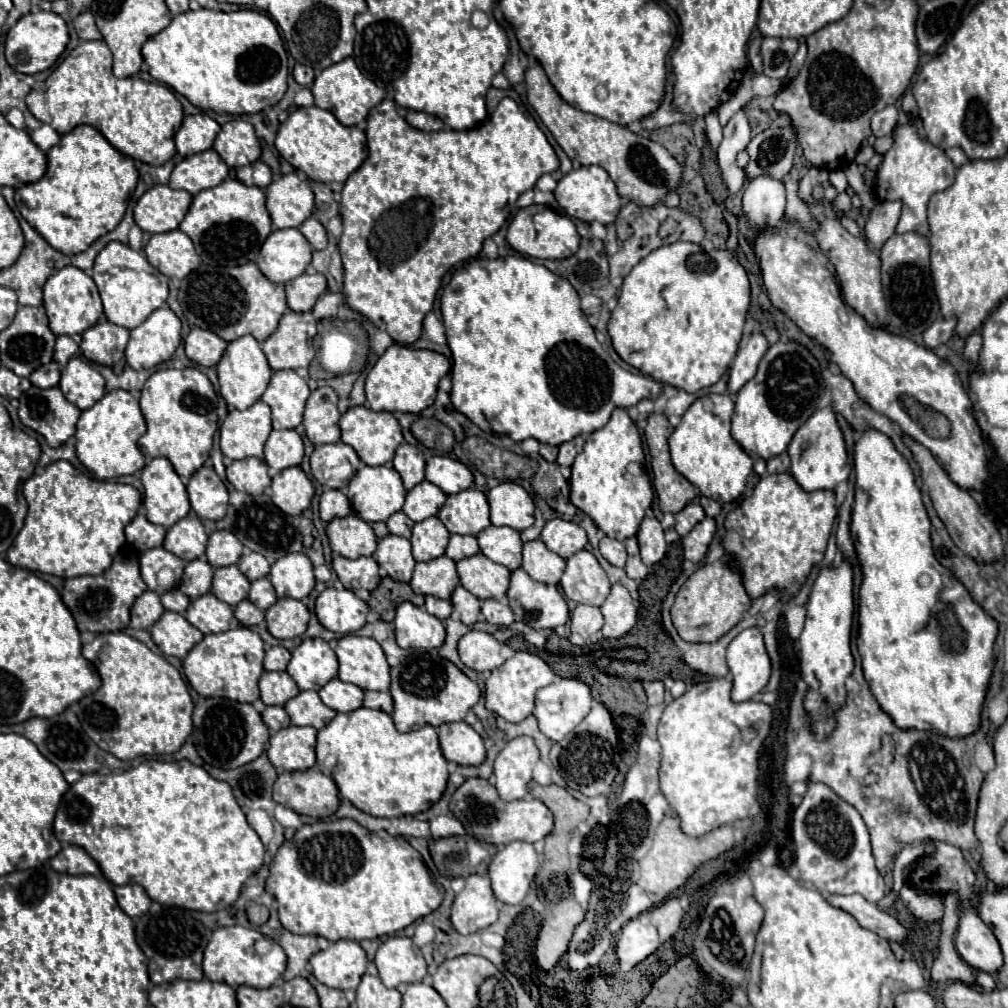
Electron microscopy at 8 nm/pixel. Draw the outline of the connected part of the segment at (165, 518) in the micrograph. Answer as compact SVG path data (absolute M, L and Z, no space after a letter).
M153 458L143 468L141 482L145 488L143 506L149 522L169 528L189 514L187 490L167 458Z

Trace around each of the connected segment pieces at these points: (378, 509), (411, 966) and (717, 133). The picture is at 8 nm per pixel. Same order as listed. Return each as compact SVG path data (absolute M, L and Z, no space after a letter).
M385 464L385 466L363 466L363 468L359 468L357 474L349 480L345 494L347 494L355 514L361 520L385 522L393 512L401 510L407 490L403 488L403 482L401 482L401 476L397 474L397 470L393 470L393 466L389 466L389 464Z
M391 936L385 940L375 954L375 964L383 984L389 988L421 982L427 974L427 964L419 946L407 936Z
M717 112L709 114L705 118L705 124L707 124L707 138L709 138L709 144L713 148L713 152L719 150L719 144L723 140L723 134L721 134L721 126L719 126L719 120L717 120Z

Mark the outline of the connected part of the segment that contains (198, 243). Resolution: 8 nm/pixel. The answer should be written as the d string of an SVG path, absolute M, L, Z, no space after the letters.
M223 180L221 184L193 196L191 208L179 224L179 230L193 240L199 258L209 266L241 266L253 262L259 254L261 242L265 242L271 232L265 192L257 186L245 186L239 180Z

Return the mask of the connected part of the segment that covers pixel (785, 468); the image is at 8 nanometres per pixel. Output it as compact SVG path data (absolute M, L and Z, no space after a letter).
M787 454L767 460L767 474L783 474L783 472L789 472L789 456Z

